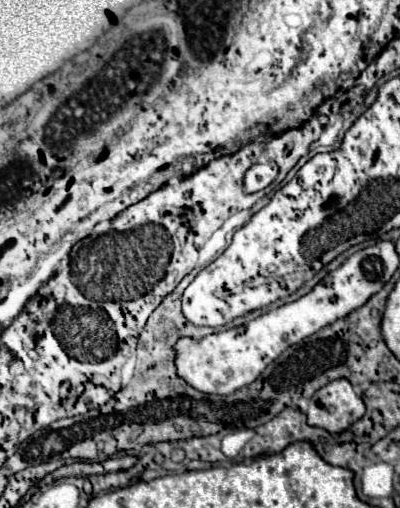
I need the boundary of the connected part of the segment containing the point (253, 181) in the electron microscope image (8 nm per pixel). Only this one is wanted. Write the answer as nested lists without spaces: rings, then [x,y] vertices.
[[[262,161],[252,165],[244,177],[246,193],[256,193],[266,189],[276,179],[276,175],[278,175],[278,165],[274,165],[274,161]]]

